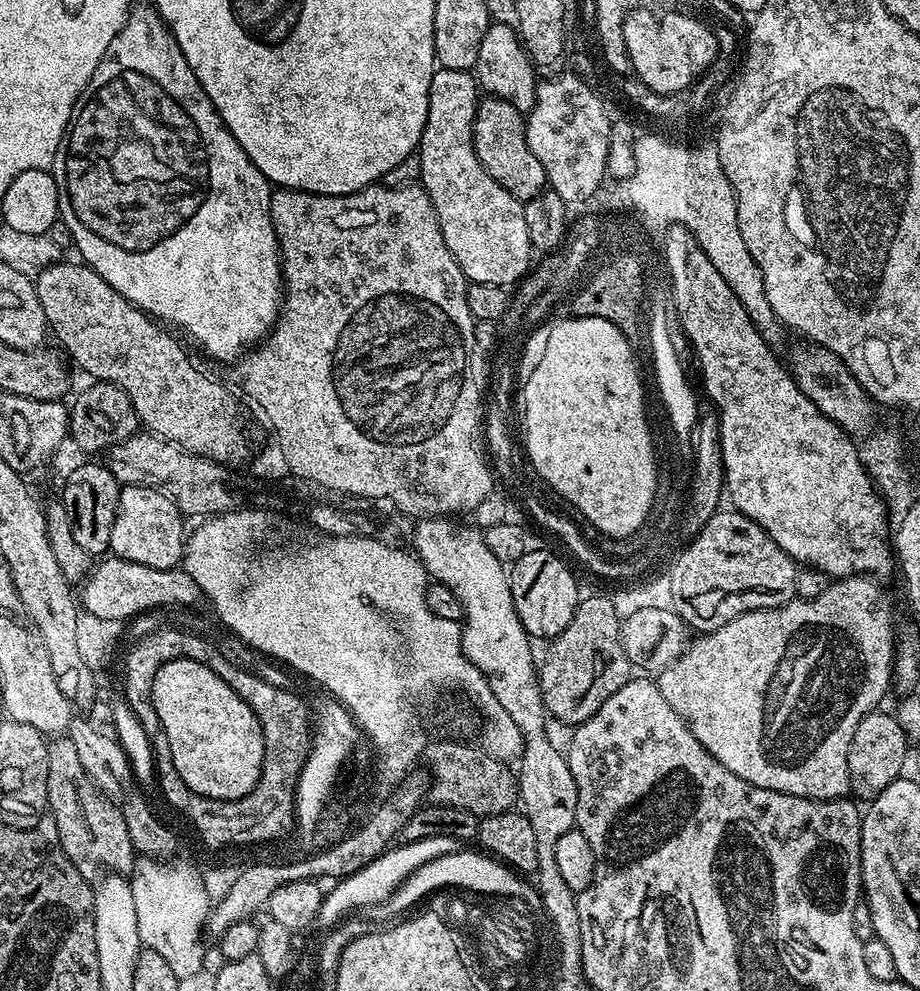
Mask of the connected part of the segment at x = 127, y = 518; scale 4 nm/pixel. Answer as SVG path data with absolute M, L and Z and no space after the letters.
M124 486L120 490L120 501L114 518L114 530L110 530L108 543L111 555L120 556L123 560L138 562L151 568L174 568L184 559L186 543L185 517L181 516L178 506L163 490L158 488L143 488L142 486Z

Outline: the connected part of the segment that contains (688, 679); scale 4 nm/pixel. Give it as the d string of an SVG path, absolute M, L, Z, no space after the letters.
M853 574L829 583L826 594L818 594L813 600L794 598L789 604L780 608L759 608L756 612L747 612L712 632L697 635L689 643L681 656L664 672L659 673L658 683L662 690L662 698L674 706L674 710L688 723L688 729L702 742L702 746L730 774L738 774L746 782L759 788L785 792L791 796L801 796L811 800L839 800L849 795L852 783L848 777L848 751L850 738L854 738L854 730L858 730L858 722L868 712L877 707L876 704L884 696L888 684L894 680L894 627L892 628L892 604L888 596L875 584L877 581L868 574Z

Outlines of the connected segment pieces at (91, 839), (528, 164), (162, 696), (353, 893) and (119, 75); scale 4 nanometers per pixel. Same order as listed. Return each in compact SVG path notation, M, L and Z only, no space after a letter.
M60 734L48 746L48 806L47 811L58 826L62 850L77 866L101 864L112 874L131 873L138 853L130 840L121 809L109 800L92 782L88 769L78 758L77 741Z
M485 95L477 103L472 123L472 145L478 154L478 162L482 162L486 174L490 174L490 178L494 178L502 190L514 194L514 198L521 202L545 191L548 183L542 162L534 158L534 150L530 150L530 142L526 142L525 119L525 113L510 106L510 102L497 96Z
M171 660L166 662L158 670L158 674L154 677L152 697L150 705L156 713L155 719L159 721L159 726L165 732L166 738L170 742L170 754L172 755L172 769L175 775L180 776L182 782L189 787L194 794L205 796L206 798L216 800L238 800L250 794L255 788L255 784L260 780L260 771L263 762L263 732L259 720L254 714L254 710L250 706L246 706L246 702L242 702L242 698L230 686L226 686L226 682L222 682L222 678L214 668L206 666L202 662L194 662L193 660Z
M428 838L419 839L418 842L398 844L390 848L387 852L384 852L378 859L374 862L368 863L360 871L356 871L354 874L346 877L341 877L335 884L337 884L332 890L331 888L325 893L322 906L319 908L319 912L316 915L315 925L323 930L329 929L341 921L342 917L345 917L348 913L351 913L354 908L363 906L363 908L369 908L380 904L381 902L387 900L391 893L409 877L416 869L423 866L423 864L428 861L432 861L443 855L448 855L449 853L456 853L464 848L463 841L454 838Z
M133 7L129 11L127 22L122 26L122 30L118 30L114 42L110 42L106 54L102 54L98 70L94 70L84 93L80 95L76 110L72 113L72 121L64 131L50 171L57 180L59 219L64 220L66 226L70 226L75 251L80 251L79 259L95 270L111 288L118 290L118 294L125 296L131 304L141 308L157 321L168 326L177 324L182 331L189 332L212 356L239 357L253 342L265 339L266 333L280 314L282 303L280 247L272 221L274 188L222 122L218 110L210 102L194 70L190 70L174 34L168 28L168 23L161 18L155 7Z

